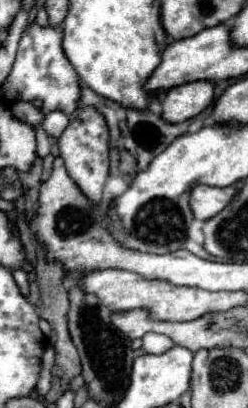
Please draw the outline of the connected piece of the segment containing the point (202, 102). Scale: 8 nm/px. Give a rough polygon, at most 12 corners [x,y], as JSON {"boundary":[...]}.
{"boundary":[[210,82],[170,88],[162,120],[170,124],[198,116],[214,100]]}

